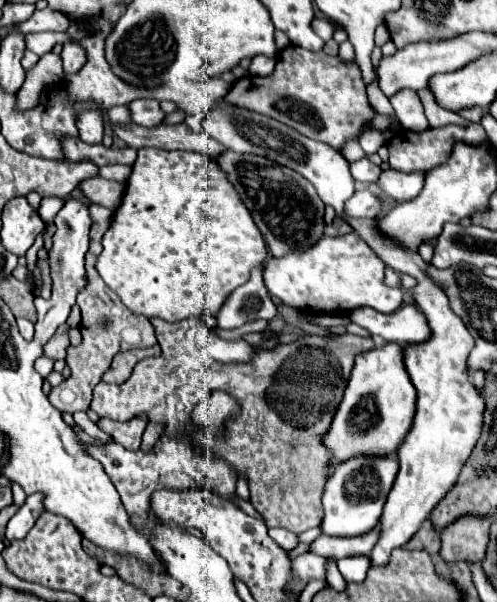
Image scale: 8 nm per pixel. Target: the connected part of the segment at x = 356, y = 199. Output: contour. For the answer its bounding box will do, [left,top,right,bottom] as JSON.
[346,189,382,219]

